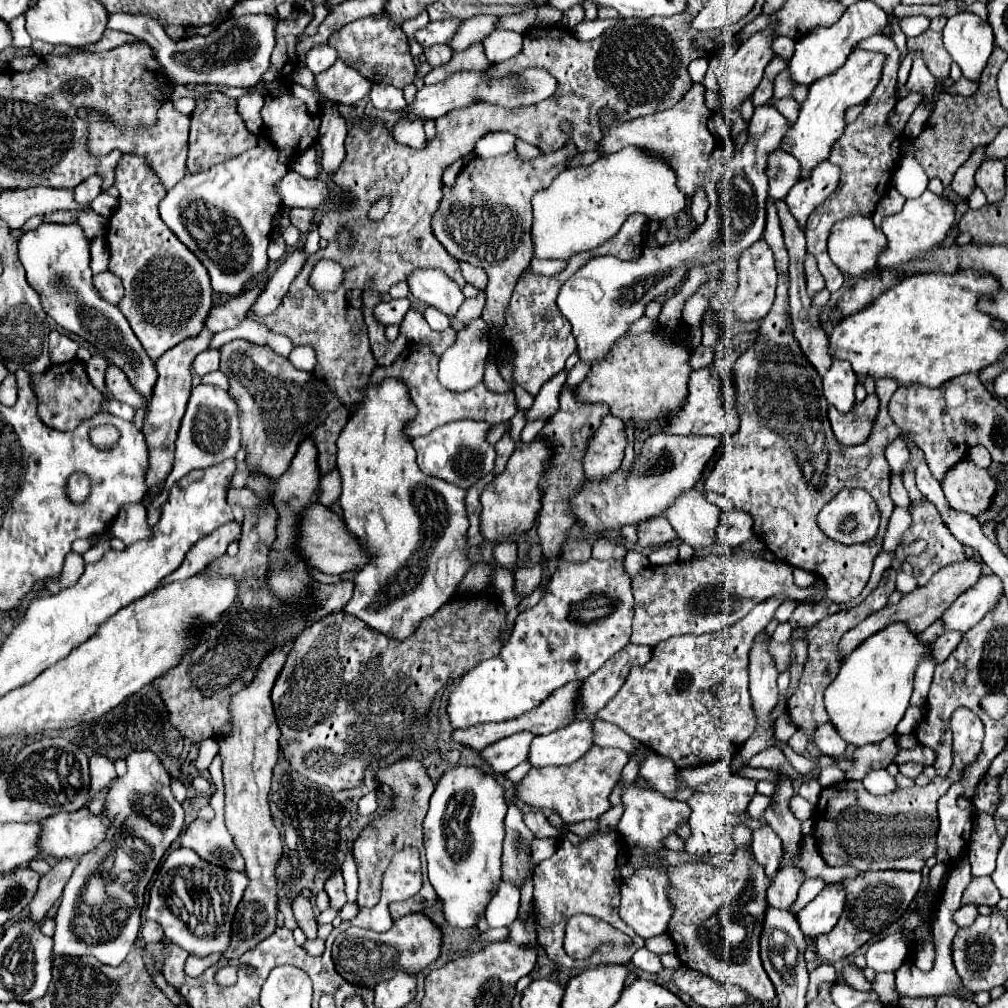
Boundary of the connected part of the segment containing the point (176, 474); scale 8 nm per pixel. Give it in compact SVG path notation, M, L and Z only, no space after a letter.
M202 383L196 385L190 393L186 415L182 417L182 425L180 425L180 431L178 431L172 473L166 477L164 493L156 499L156 503L152 503L148 507L146 523L152 527L158 521L160 505L166 501L168 489L172 487L172 483L182 479L192 469L206 469L206 467L212 467L216 463L222 463L224 459L234 457L238 449L240 449L240 429L238 429L238 409L236 409L234 399L220 387L202 385Z

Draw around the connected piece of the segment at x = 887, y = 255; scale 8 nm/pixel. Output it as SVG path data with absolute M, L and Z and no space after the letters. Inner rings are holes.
M922 193L916 199L908 199L904 209L896 215L890 215L882 223L882 233L888 239L886 251L880 255L878 265L880 267L898 267L914 259L916 255L924 251L932 251L932 247L938 247L946 233L950 231L956 217L956 201L946 195L934 195L934 193Z

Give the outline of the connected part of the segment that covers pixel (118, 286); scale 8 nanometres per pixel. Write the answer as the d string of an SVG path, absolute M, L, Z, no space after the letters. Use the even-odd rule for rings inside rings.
M104 271L104 273L94 275L94 287L100 293L100 297L106 299L112 305L118 305L118 301L124 295L122 281L114 273L110 273L110 271Z

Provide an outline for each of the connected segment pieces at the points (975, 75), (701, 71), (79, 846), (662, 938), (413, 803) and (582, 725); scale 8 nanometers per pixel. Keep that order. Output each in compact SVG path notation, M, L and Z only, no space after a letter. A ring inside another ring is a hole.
M956 13L944 27L944 47L960 65L964 77L978 81L994 49L992 27L974 13Z
M694 59L690 63L690 77L694 83L700 83L706 75L706 69L708 69L708 59Z
M86 807L74 813L58 813L42 821L40 849L44 855L78 857L98 847L108 833L112 819L98 813L92 815Z
M662 933L662 935L658 935L658 937L648 939L648 941L646 941L646 949L650 949L650 951L656 953L656 955L662 955L662 953L674 953L676 947L674 947L670 935L668 935L668 933Z
M402 759L394 763L392 767L376 771L380 783L390 785L392 789L392 803L390 807L378 815L374 821L370 821L354 841L354 857L358 861L358 877L360 877L360 887L358 887L358 899L356 903L360 907L374 907L380 901L380 881L382 873L386 871L392 855L400 851L404 845L412 845L420 851L422 861L424 861L424 845L422 845L422 821L428 811L428 799L434 793L434 783L426 771L426 767L416 761L416 759Z
M590 719L574 721L560 731L534 737L528 761L532 763L532 767L570 765L584 757L592 745L594 745L592 721Z

